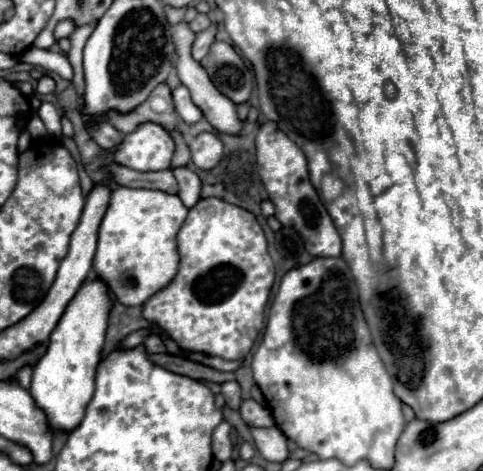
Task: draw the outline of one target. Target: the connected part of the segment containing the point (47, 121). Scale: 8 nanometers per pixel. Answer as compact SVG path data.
M42 101L40 109L38 109L38 117L44 121L44 125L48 129L48 135L54 135L54 139L60 139L62 129L60 129L60 113L58 113L56 105L52 105L48 101Z

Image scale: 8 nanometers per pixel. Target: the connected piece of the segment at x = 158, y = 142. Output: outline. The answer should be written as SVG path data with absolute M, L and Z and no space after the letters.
M144 123L138 131L128 133L114 151L116 163L136 171L162 171L170 169L174 141L156 123Z

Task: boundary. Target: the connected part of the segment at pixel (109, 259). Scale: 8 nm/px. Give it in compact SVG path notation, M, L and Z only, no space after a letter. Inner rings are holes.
M118 187L112 193L108 211L98 231L98 249L94 255L96 275L108 283L112 293L126 293L124 303L142 305L156 291L168 287L178 271L176 235L188 215L178 195L150 189Z

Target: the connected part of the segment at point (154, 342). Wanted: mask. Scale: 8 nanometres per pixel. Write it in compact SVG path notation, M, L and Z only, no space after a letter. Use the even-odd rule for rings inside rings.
M148 335L146 341L144 341L144 349L148 353L168 353L166 351L166 345L162 343L162 339L158 335Z

